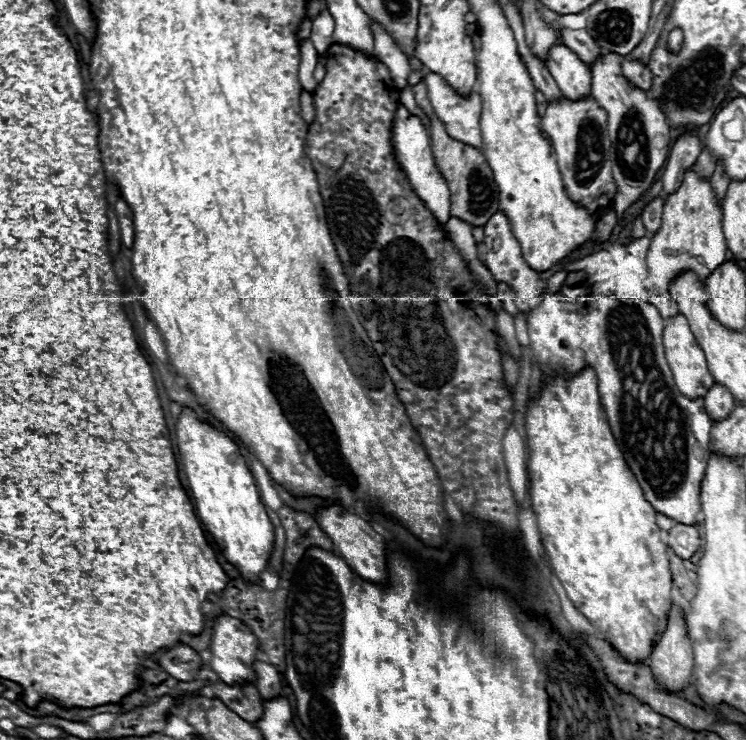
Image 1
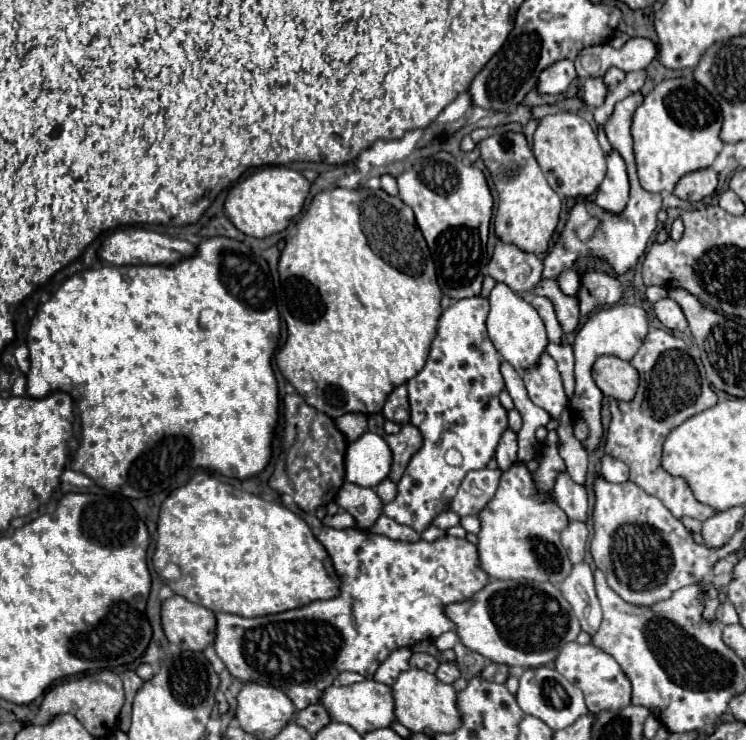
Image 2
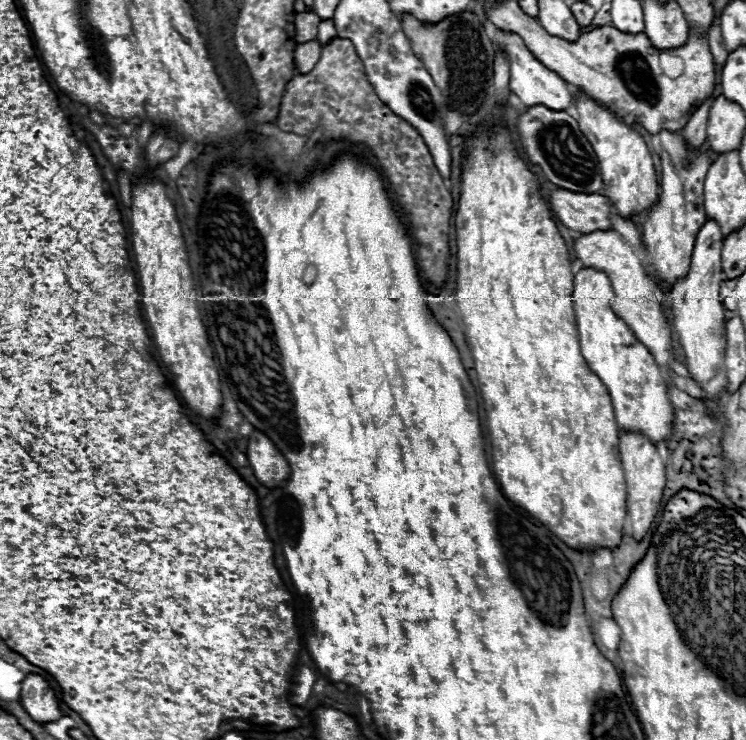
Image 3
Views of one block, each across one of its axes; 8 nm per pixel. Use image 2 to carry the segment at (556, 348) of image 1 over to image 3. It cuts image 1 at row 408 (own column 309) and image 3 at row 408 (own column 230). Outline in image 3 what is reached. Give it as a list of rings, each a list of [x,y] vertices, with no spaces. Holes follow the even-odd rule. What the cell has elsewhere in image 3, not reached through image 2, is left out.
[[[582,268],[574,276],[572,302],[582,356],[590,370],[606,384],[620,430],[640,432],[654,444],[668,442],[674,428],[674,406],[668,398],[666,382],[650,350],[636,340],[632,330],[608,306],[608,288],[610,280],[600,270]]]

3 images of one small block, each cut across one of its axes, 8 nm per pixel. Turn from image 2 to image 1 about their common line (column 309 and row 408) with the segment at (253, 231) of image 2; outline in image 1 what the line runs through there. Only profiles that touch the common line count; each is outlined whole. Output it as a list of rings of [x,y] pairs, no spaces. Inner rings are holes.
[[[182,406],[178,416],[176,440],[198,518],[212,534],[224,558],[238,566],[246,580],[260,580],[272,552],[274,528],[260,500],[254,476],[240,454],[240,446],[188,406]]]

